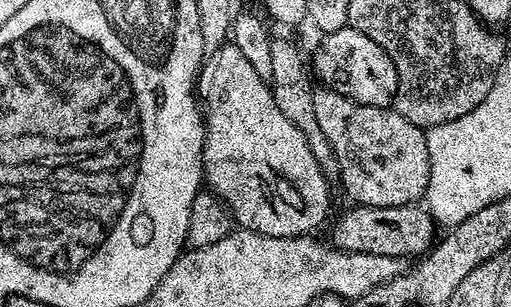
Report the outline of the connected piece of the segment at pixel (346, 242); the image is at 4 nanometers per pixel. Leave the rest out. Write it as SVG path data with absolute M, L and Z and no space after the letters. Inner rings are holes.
M361 204L351 206L351 209L336 222L329 240L334 247L342 248L345 252L419 258L432 247L436 239L435 231L437 225L431 219L431 213L426 207L406 204L392 208L378 208Z

